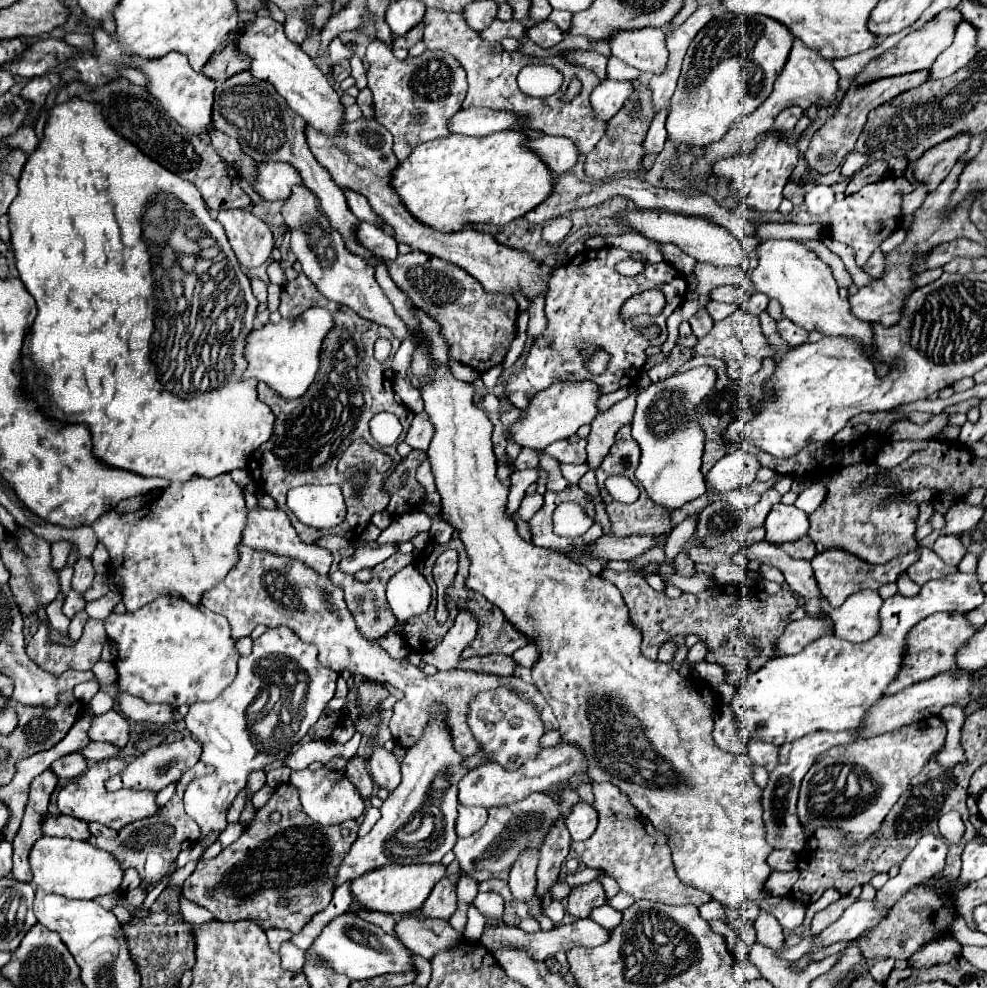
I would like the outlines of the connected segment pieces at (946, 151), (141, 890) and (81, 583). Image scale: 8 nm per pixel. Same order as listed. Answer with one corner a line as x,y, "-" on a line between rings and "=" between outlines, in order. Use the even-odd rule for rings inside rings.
963,133
945,143
931,147
911,165
913,177
917,181
925,183
929,191
937,189
937,185
949,175
951,167
957,163
959,155
963,155
967,151
969,141
971,141
971,135
=
137,887
137,889
133,889
133,891
127,891
125,897
127,897
127,901
129,901
131,905
141,907
143,901
145,901
145,897
147,897
147,891
145,891
145,887
=
79,559
75,563
75,575
71,581
71,589
83,595
91,587
93,577
95,577
95,569
91,565
91,559

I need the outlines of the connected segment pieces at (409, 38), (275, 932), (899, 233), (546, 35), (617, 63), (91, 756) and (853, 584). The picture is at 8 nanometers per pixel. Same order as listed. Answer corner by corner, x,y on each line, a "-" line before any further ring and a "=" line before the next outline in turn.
420,22
403,36
392,35
394,48
410,49
413,45
422,40
424,24
=
269,929
267,931
267,939
269,939
269,945
273,951
279,951
279,945
283,941
289,941
291,937
293,937
293,933
287,929
=
904,228
897,229
889,238
887,238
880,246
881,251
889,253
903,244
907,230
=
543,21
543,23
535,25
533,29
529,29
529,31
527,31
527,37
529,37
535,45
539,45
539,47
543,47
543,49
549,49
549,47
555,47
555,45
563,39
563,33
561,33
561,29
559,29
555,23
=
609,57
609,65
607,65
607,79
617,79
617,81
625,81
625,79
635,79
639,77
637,71
633,71
627,63
623,63
617,57
=
91,741
89,747
81,749
81,755
87,761
101,761
101,759
107,759
107,757
115,757
117,755
117,747
109,747
109,743
=
823,551
811,561
811,567
813,567
815,579
817,579
817,585
819,585
821,593
823,593
823,597
829,601
831,607
839,607
849,595
853,595
853,593
857,593
861,589
879,589
879,587
883,587
887,583
897,581
899,573
907,571
917,559
919,559
919,551
912,551
892,559
891,563
873,567
869,563
861,563
857,557
853,557
853,555
845,553
845,551

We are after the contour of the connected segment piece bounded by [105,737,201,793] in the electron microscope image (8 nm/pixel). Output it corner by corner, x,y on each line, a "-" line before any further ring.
183,737
181,741
173,741
173,743
161,743
149,751
145,751
143,755
135,757
125,771
121,771
119,775
111,777
105,783
107,791
117,791
117,789
135,789
135,791
153,791
159,793
161,789
165,789
171,783
177,783
181,779
181,775
191,769
201,757
201,743
197,743
193,737

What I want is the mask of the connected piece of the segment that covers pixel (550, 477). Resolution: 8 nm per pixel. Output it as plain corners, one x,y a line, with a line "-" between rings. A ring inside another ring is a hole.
539,451
539,455
541,455
539,467
543,471
547,471
547,485
545,485
547,491
563,491
563,489
567,489
571,483
561,475
559,463
555,459
549,459
543,451

